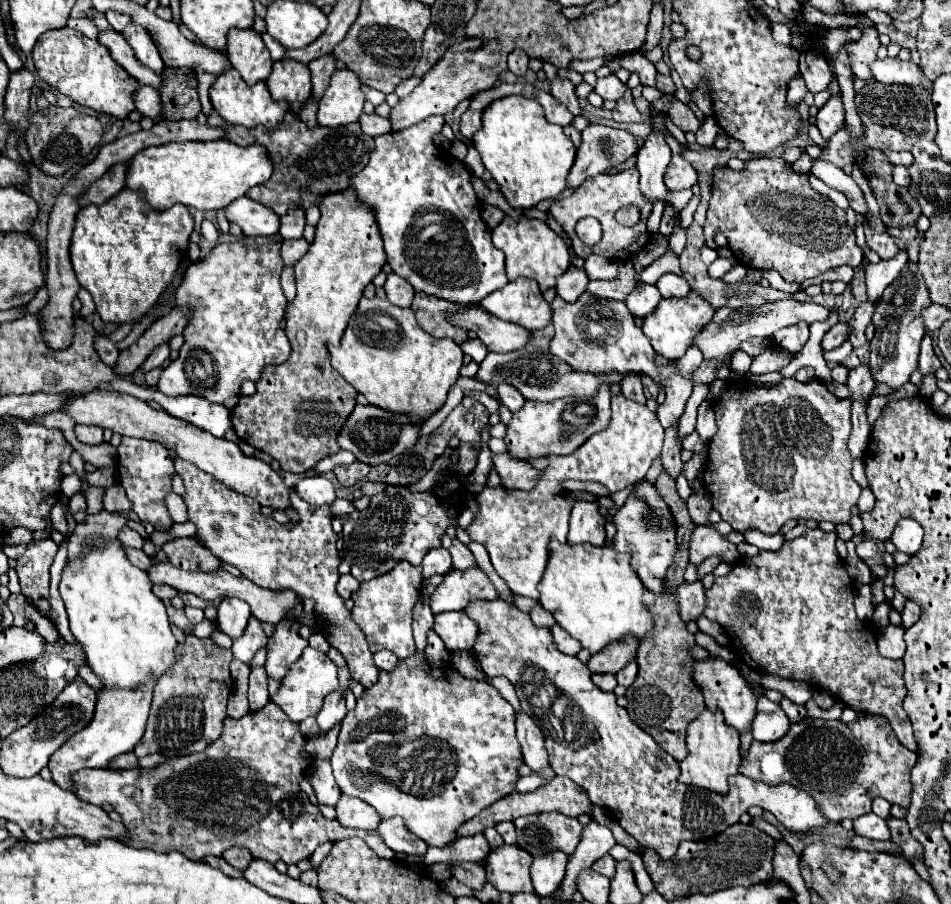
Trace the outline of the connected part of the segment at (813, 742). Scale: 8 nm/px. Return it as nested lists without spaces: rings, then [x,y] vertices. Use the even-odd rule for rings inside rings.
[[[863,716],[857,722],[863,722],[863,738],[855,738],[851,726],[841,720],[805,718],[793,724],[789,734],[775,744],[751,742],[747,754],[741,756],[739,774],[767,784],[787,782],[807,792],[831,822],[841,822],[843,818],[855,820],[871,812],[873,796],[907,808],[911,800],[909,778],[917,754],[899,744],[891,724],[883,716]]]

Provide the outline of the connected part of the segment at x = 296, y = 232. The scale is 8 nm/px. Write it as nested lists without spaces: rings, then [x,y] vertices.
[[[291,208],[287,214],[281,216],[281,230],[279,234],[283,238],[301,238],[305,226],[305,210],[303,208]]]

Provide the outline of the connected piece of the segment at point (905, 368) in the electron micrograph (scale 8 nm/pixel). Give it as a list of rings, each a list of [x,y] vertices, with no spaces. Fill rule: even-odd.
[[[907,262],[907,266],[901,270],[901,274],[895,278],[893,284],[883,292],[883,300],[879,306],[875,306],[873,324],[875,324],[875,336],[871,340],[871,370],[875,376],[875,382],[889,384],[893,390],[901,388],[909,382],[911,372],[917,368],[919,358],[919,344],[925,336],[925,326],[921,318],[921,310],[931,304],[927,286],[919,270],[915,270],[913,264]]]

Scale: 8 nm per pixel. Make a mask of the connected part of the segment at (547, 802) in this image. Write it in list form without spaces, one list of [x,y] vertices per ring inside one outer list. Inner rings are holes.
[[[555,776],[547,782],[543,782],[535,792],[511,792],[507,796],[503,796],[501,800],[497,800],[495,804],[487,806],[483,812],[479,812],[475,818],[467,820],[461,828],[459,828],[459,836],[473,836],[483,832],[489,826],[495,826],[497,822],[503,820],[515,820],[519,816],[527,816],[527,814],[539,814],[539,812],[563,812],[565,816],[573,816],[577,818],[579,814],[589,814],[591,810],[591,802],[587,800],[587,794],[583,792],[583,788],[579,788],[577,784],[573,784],[571,780],[563,778],[563,776]]]

